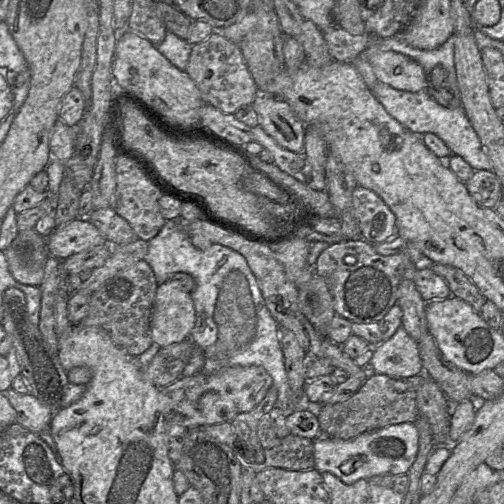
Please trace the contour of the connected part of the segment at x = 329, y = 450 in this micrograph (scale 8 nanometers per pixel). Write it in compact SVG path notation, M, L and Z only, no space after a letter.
M404 422L364 433L348 441L321 436L313 440L315 467L320 473L331 473L344 484L379 475L408 474L419 449L419 431L414 423Z

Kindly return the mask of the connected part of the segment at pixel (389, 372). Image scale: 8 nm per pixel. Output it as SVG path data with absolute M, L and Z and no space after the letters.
M400 326L387 341L374 347L370 361L373 374L394 378L407 378L423 372L418 342Z

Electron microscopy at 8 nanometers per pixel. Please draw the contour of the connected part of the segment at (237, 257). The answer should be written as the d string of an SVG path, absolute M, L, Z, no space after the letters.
M168 220L159 233L148 241L148 252L144 260L151 266L159 284L169 280L177 272L188 273L194 278L196 285L190 294L194 302L196 322L189 339L204 355L202 373L212 375L234 366L261 366L272 377L273 387L277 390L275 407L282 409L286 417L295 411L310 411L317 415L317 407L320 406L312 403L306 394L299 398L292 394L280 342L280 327L267 308L259 283L242 254L220 244L199 250L182 228L180 220Z

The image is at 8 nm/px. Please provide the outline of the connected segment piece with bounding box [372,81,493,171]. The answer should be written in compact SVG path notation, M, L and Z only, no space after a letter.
M377 81L372 88L372 92L387 113L412 133L419 136L423 136L425 133L434 133L443 140L452 154L462 157L474 171L493 171L493 164L484 152L481 141L462 105L456 108L441 106L435 101L434 96L429 93L428 87L417 92L409 92L397 90Z

